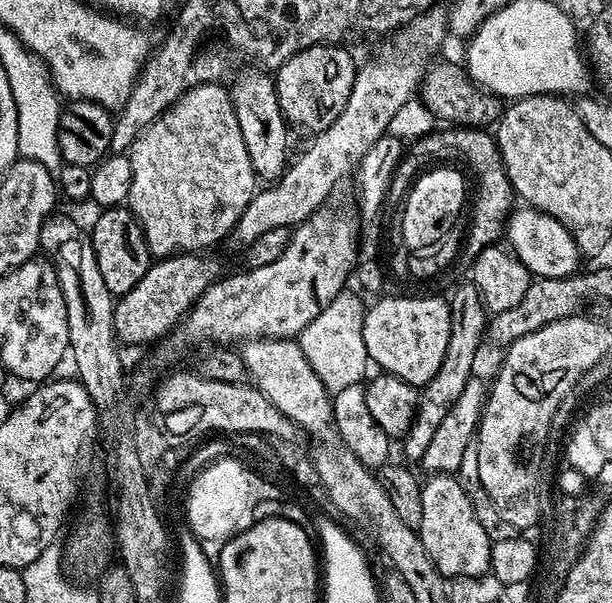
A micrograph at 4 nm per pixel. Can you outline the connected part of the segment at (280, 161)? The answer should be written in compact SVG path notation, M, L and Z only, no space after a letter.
M250 71L241 75L233 86L230 85L229 91L256 177L263 182L274 182L283 175L289 164L289 155L287 156L289 125L280 110L274 79L260 71Z

